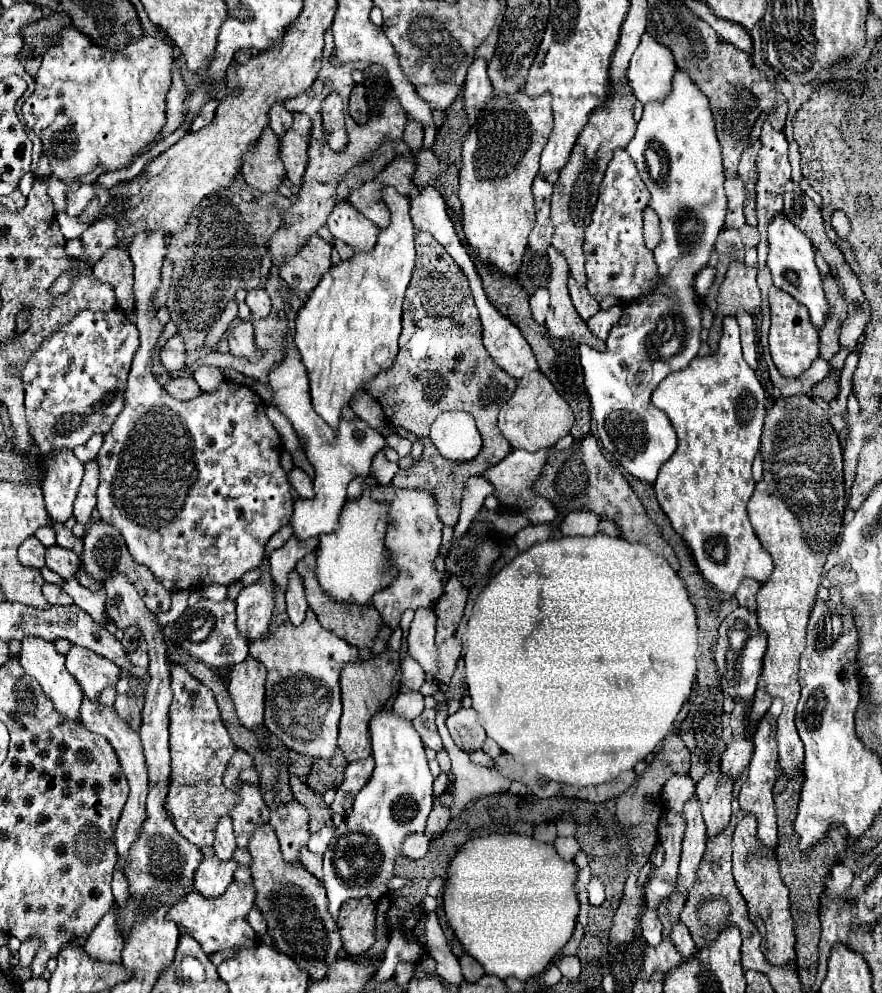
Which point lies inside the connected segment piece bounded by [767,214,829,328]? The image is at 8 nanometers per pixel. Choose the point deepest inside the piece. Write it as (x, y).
(791, 259)

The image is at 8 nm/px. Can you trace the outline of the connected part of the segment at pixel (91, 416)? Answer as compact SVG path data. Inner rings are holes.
M83 310L41 344L41 348L29 358L29 362L21 370L21 378L25 384L25 416L29 436L33 440L33 446L37 446L41 454L51 454L63 448L73 450L75 446L85 444L93 434L107 434L111 430L117 414L123 410L127 374L137 348L137 326L121 310Z

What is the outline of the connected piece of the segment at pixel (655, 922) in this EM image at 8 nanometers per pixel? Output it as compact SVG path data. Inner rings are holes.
M645 910L641 916L641 934L649 946L661 944L661 922L657 918L657 910Z

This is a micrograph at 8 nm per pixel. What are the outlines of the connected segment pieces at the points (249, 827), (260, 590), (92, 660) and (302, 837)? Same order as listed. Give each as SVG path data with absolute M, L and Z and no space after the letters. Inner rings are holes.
M241 784L237 794L239 794L239 804L229 812L229 816L233 818L237 846L247 848L255 826L269 822L269 808L257 786Z
M263 560L263 578L259 584L247 586L237 598L237 630L249 642L261 640L269 634L273 612L273 580L269 574L269 560Z
M73 646L65 660L67 670L75 676L83 694L89 700L97 700L107 686L115 686L119 680L121 668L117 668L111 660L105 660L103 656L97 656L87 648Z
M297 800L277 806L271 810L269 822L279 838L283 858L289 864L299 864L299 852L305 848L311 832L309 832L309 814Z

